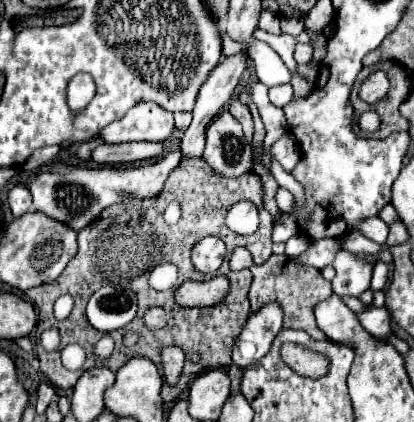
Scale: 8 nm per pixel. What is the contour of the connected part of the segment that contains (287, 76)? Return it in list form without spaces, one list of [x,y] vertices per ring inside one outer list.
[[[250,38],[249,57],[255,64],[258,79],[266,86],[285,84],[291,81],[291,73],[280,56],[265,42]]]

